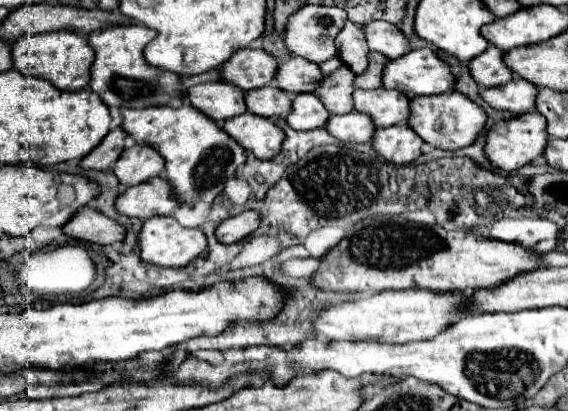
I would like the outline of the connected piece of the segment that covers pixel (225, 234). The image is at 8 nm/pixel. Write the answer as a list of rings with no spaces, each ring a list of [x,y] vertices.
[[[245,210],[237,216],[223,220],[215,230],[215,238],[221,244],[233,244],[233,242],[247,238],[257,228],[259,228],[259,214],[253,212],[253,210]]]

